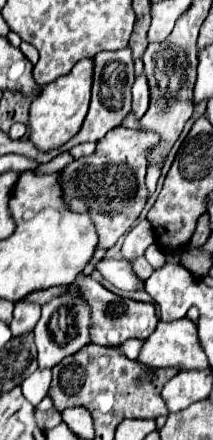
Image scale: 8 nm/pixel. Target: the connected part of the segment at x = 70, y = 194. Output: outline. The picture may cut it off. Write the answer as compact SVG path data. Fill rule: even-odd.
M118 126L112 128L102 140L98 140L94 154L74 160L60 170L58 184L62 188L62 202L74 212L86 212L92 218L100 238L98 248L112 248L140 216L148 198L144 176L146 152L152 148L152 144L156 144L156 136L144 130Z

